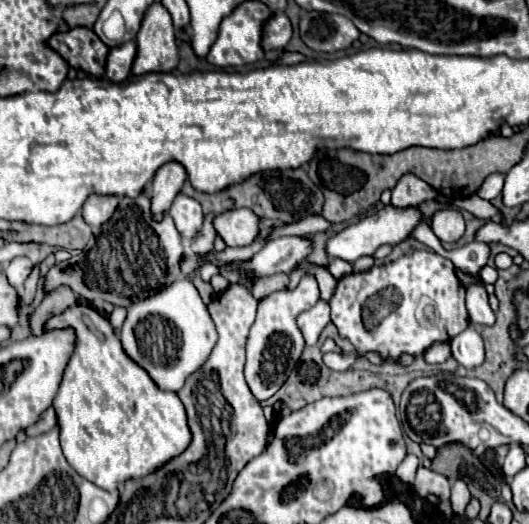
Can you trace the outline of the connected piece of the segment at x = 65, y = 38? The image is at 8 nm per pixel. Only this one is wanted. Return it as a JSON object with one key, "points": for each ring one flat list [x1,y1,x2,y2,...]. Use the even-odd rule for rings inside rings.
{"points":[[78,26,66,32,54,32,48,46,74,68,80,68,90,76,104,74,108,46,92,30]]}

